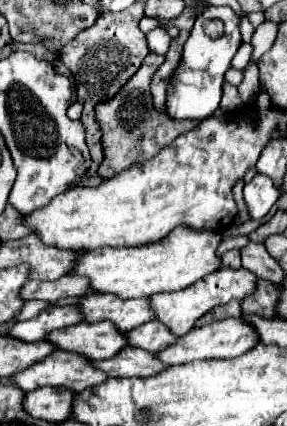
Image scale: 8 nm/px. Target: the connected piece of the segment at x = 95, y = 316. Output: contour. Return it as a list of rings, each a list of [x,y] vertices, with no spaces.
[[[86,294],[78,302],[78,310],[84,314],[84,322],[112,322],[120,332],[132,330],[154,318],[148,298],[120,300],[112,294]]]

